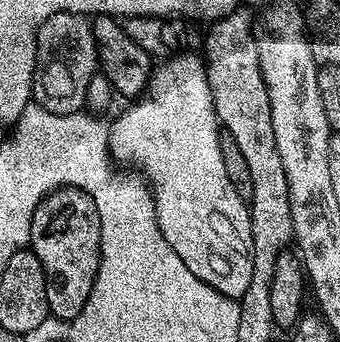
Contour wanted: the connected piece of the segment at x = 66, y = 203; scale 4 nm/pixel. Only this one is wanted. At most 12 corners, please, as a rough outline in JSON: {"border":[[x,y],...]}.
{"border":[[82,188],[43,197],[31,251],[47,310],[81,314],[99,269],[101,218]]}

